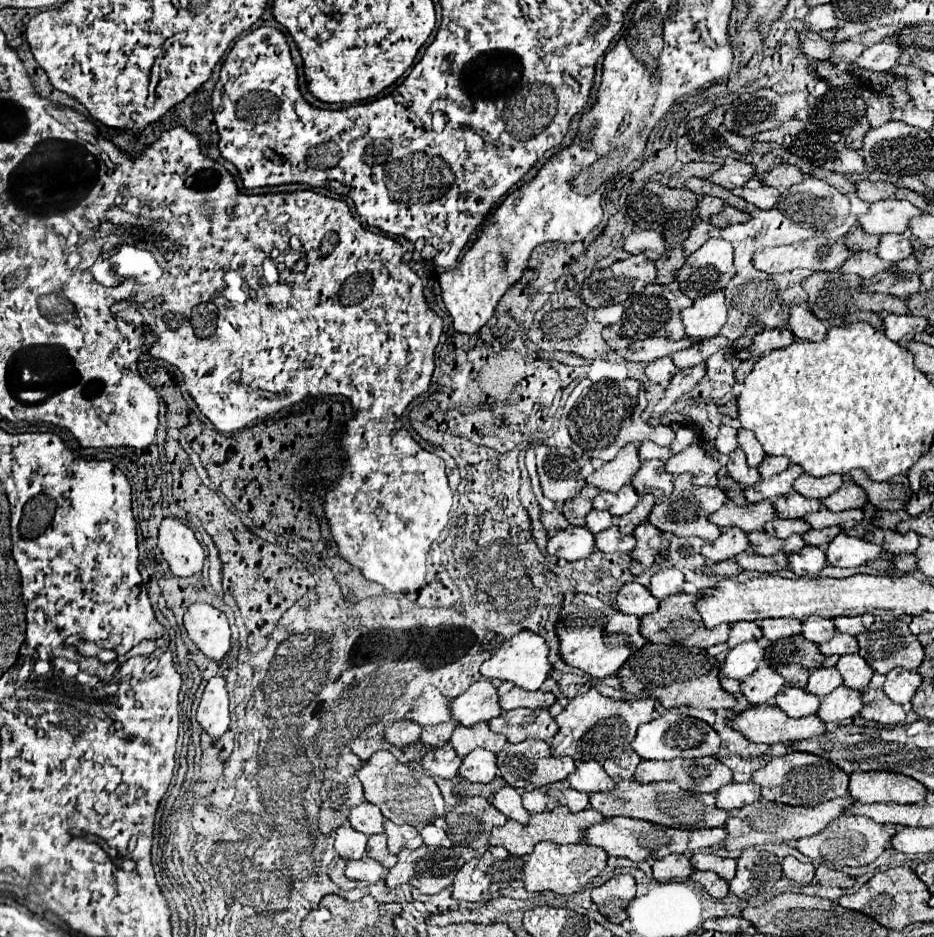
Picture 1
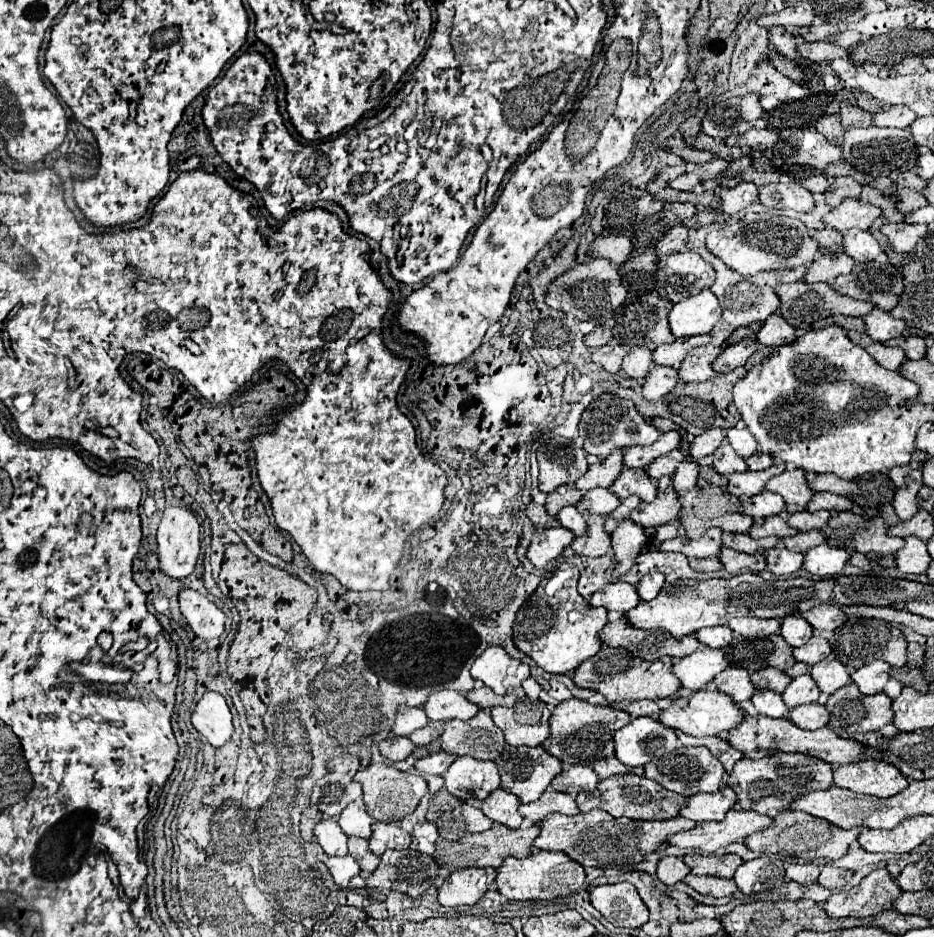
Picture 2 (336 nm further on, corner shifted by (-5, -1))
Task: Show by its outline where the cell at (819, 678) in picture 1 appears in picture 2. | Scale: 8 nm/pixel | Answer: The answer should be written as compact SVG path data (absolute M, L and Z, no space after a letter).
M803 674L803 676L797 676L791 680L791 684L785 688L785 692L781 694L783 696L783 702L793 708L793 706L801 706L801 704L809 704L809 702L817 702L819 698L819 688L817 684L813 682L813 678L809 674Z

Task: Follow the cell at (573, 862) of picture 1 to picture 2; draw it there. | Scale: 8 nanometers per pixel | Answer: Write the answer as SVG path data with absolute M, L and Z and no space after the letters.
M533 852L531 856L519 860L519 858L505 858L503 866L497 868L497 892L505 896L507 900L555 900L557 896L567 896L571 892L577 892L585 886L585 870L575 860L567 858L563 852Z

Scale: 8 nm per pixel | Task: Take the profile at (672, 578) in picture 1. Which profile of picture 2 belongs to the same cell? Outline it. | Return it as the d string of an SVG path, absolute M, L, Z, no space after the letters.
M651 572L651 574L643 576L643 578L639 580L639 584L635 586L639 598L641 598L641 600L653 600L653 598L661 592L663 582L665 582L665 576L659 574L659 572Z

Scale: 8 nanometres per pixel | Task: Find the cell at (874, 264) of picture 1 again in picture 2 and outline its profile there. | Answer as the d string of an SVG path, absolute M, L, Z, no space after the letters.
M825 254L813 260L813 264L807 268L807 274L803 282L813 284L813 282L833 282L835 276L839 274L849 274L853 268L853 258L847 254Z

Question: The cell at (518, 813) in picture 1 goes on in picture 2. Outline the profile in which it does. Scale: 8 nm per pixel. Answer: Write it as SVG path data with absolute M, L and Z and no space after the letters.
M499 788L483 800L481 810L487 814L487 818L491 818L497 824L503 824L507 828L519 828L523 818L517 812L517 806L519 806L519 798Z

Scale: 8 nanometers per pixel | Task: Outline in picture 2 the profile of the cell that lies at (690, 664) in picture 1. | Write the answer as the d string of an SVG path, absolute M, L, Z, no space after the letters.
M603 646L589 662L583 662L577 670L573 670L573 682L579 688L589 688L605 696L609 704L623 702L623 700L659 700L671 698L679 690L679 680L671 672L671 658L659 658L655 662L645 662L635 658L625 648L607 648Z

